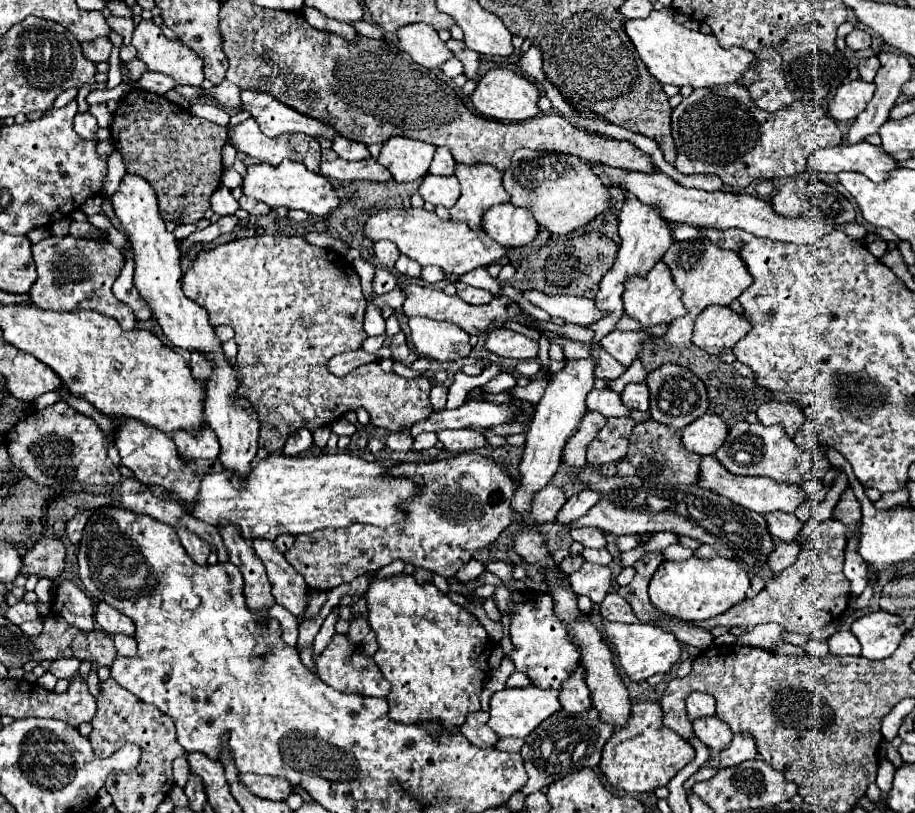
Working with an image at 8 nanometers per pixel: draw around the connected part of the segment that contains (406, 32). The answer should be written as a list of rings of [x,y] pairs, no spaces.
[[[412,23],[398,29],[400,49],[406,51],[418,65],[426,69],[440,67],[446,59],[452,57],[452,51],[440,41],[434,27],[424,23]]]

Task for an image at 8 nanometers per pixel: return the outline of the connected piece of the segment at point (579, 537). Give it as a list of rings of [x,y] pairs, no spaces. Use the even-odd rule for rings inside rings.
[[[582,527],[582,529],[574,529],[570,531],[572,539],[582,543],[584,547],[592,547],[592,549],[606,549],[606,533],[594,527]]]

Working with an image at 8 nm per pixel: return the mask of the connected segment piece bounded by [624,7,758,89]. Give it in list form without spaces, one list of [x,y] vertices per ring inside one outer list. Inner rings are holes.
[[[666,7],[662,11],[652,11],[646,19],[628,19],[626,33],[632,39],[636,51],[640,53],[648,71],[664,85],[692,85],[694,89],[700,87],[716,87],[736,83],[744,77],[746,69],[758,63],[756,55],[744,51],[742,47],[720,47],[714,35],[704,35],[698,29],[686,29],[674,21],[674,9]]]

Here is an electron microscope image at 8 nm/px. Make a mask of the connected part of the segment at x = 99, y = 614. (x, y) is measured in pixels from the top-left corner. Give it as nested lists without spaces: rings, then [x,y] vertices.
[[[100,601],[98,603],[98,611],[96,611],[96,623],[98,623],[98,627],[102,629],[102,631],[106,631],[108,635],[118,635],[118,633],[122,633],[122,635],[128,635],[128,637],[134,637],[134,623],[126,617],[126,615],[122,615],[120,611],[116,611],[114,607],[110,607],[108,603],[104,603],[104,601]]]

